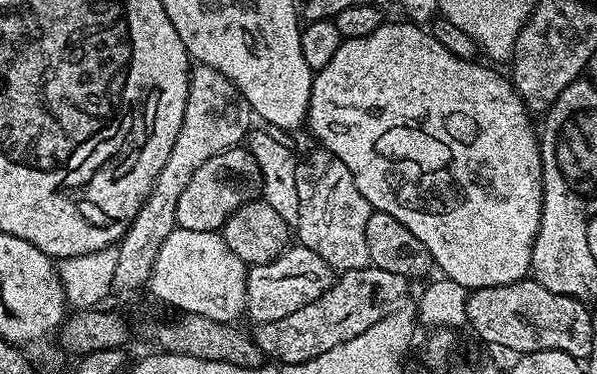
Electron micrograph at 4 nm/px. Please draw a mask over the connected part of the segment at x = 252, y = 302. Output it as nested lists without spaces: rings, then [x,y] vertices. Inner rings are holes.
[[[290,246],[271,262],[252,265],[245,273],[245,311],[246,317],[253,319],[254,325],[263,322],[279,322],[287,314],[295,314],[299,306],[315,302],[333,285],[335,270],[319,254],[300,246]]]

